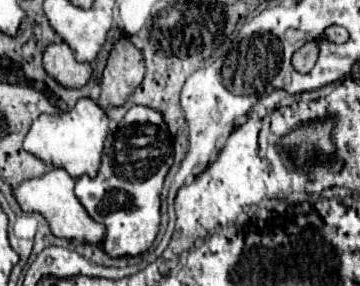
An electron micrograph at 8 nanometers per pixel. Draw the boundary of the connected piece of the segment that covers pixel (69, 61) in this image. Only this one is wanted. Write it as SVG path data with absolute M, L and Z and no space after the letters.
M52 42L44 50L44 70L68 88L82 88L92 76L92 66L88 62L78 62L66 42Z

